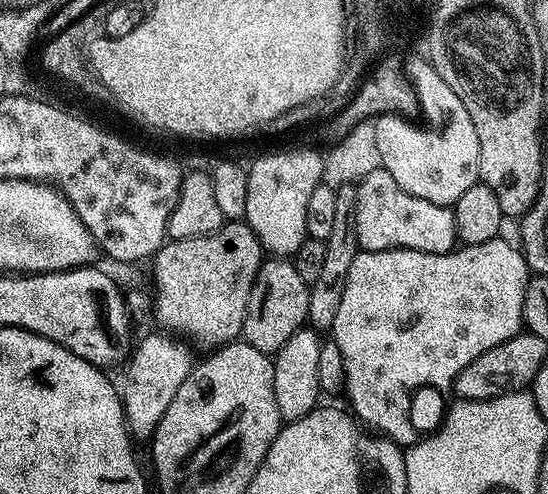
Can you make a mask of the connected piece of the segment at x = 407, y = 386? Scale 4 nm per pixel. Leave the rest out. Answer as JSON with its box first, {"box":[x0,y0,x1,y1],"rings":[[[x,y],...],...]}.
{"box":[332,236,532,447],"rings":[[[499,236],[475,246],[462,244],[446,254],[433,254],[419,250],[362,250],[356,256],[356,260],[352,260],[352,268],[348,268],[348,276],[344,284],[344,296],[340,296],[340,309],[336,311],[336,320],[332,327],[332,340],[340,348],[340,356],[344,356],[344,372],[346,373],[344,398],[350,401],[349,409],[363,427],[377,432],[381,437],[390,439],[400,447],[413,446],[420,438],[420,433],[409,420],[409,402],[414,391],[422,386],[434,386],[443,392],[449,391],[454,385],[454,378],[462,369],[468,368],[468,364],[472,363],[472,360],[476,360],[490,348],[504,344],[510,337],[520,333],[524,326],[522,321],[524,292],[530,283],[532,271],[526,263],[521,249],[515,243],[513,246],[504,239],[505,237]]]}

